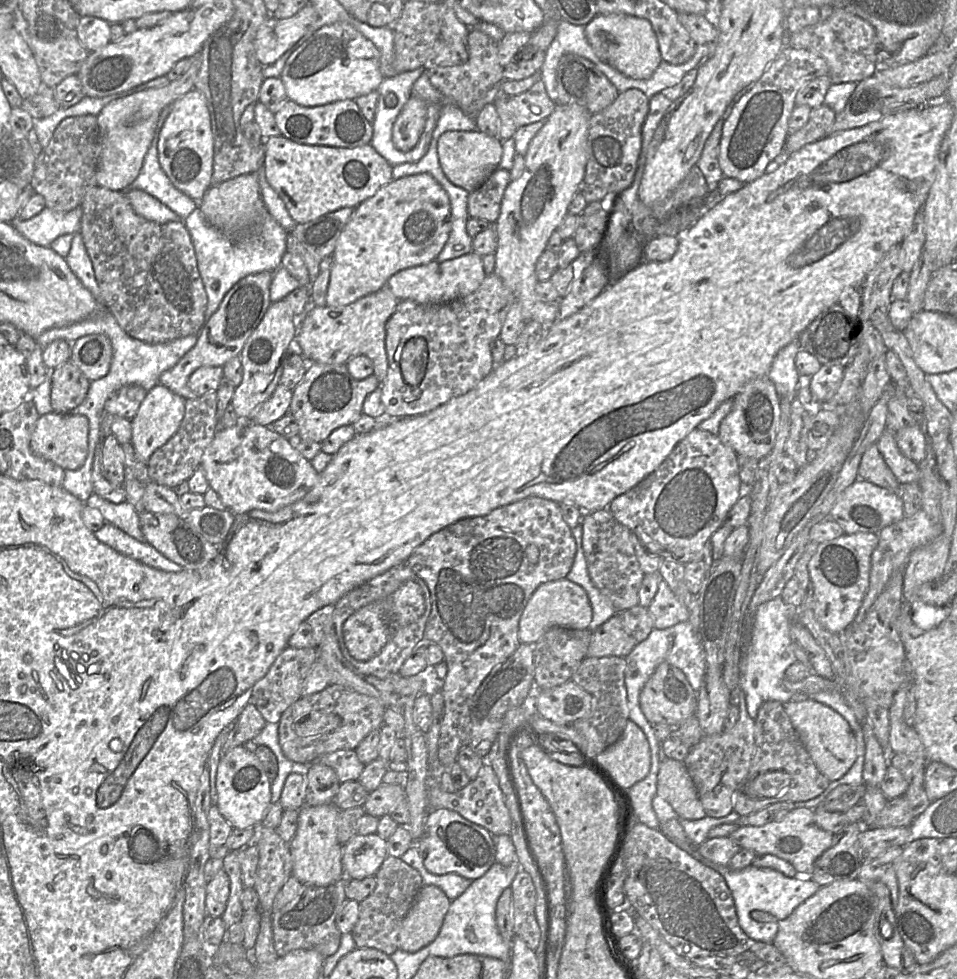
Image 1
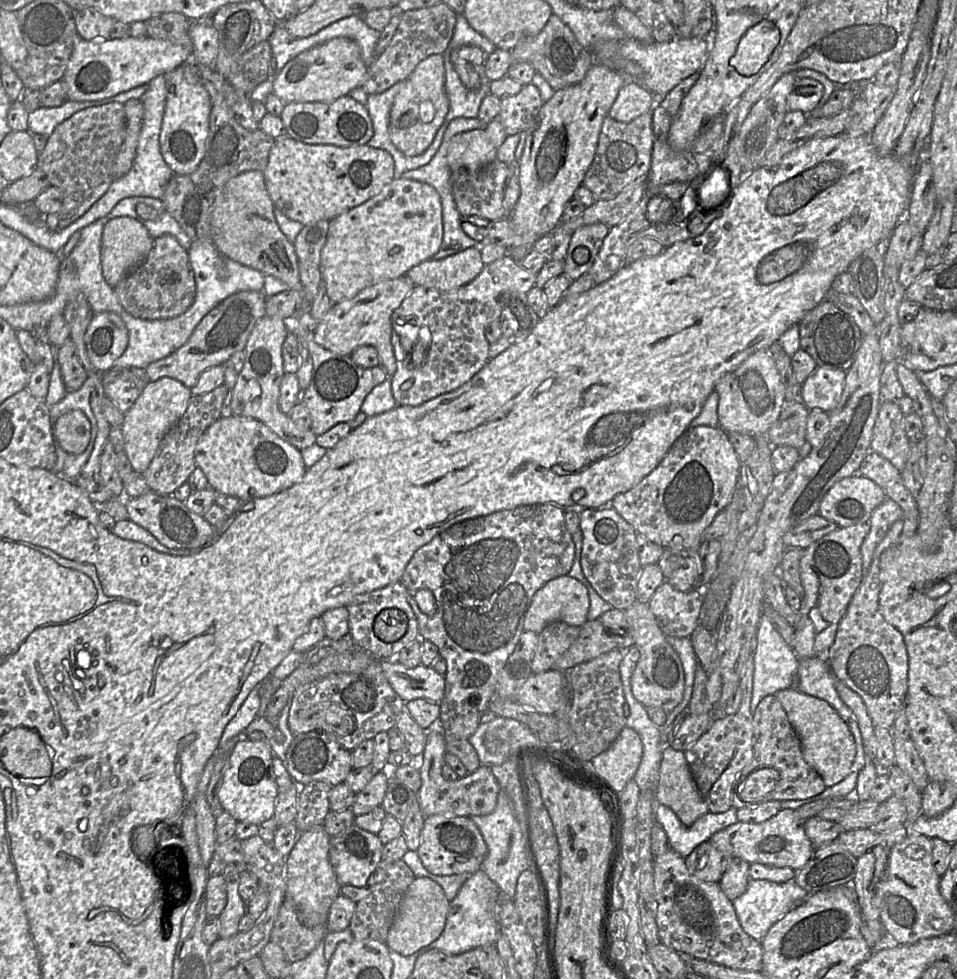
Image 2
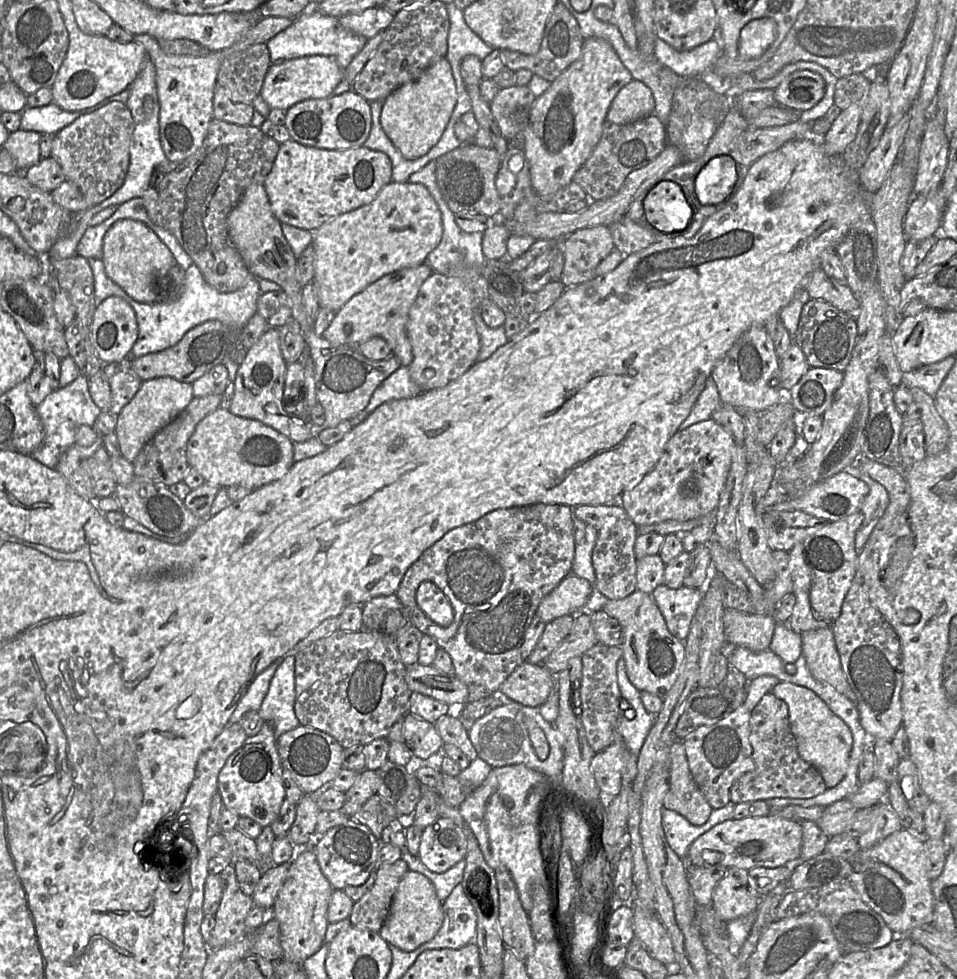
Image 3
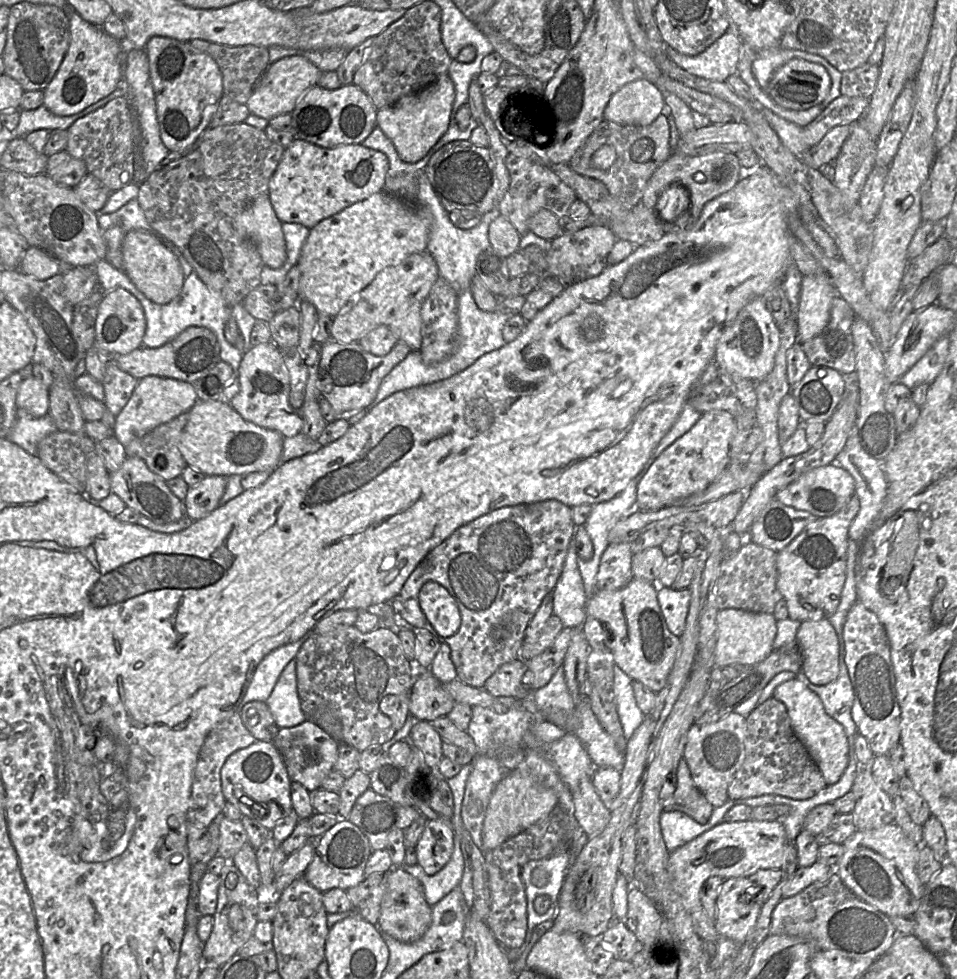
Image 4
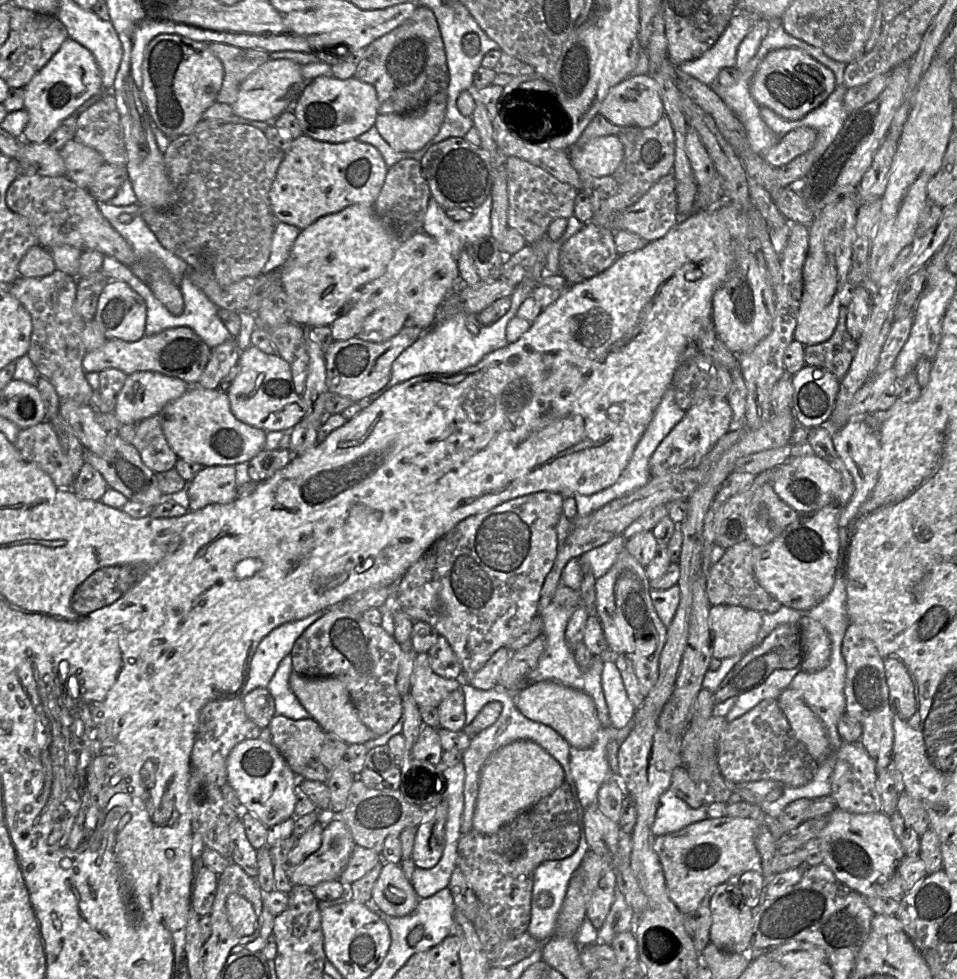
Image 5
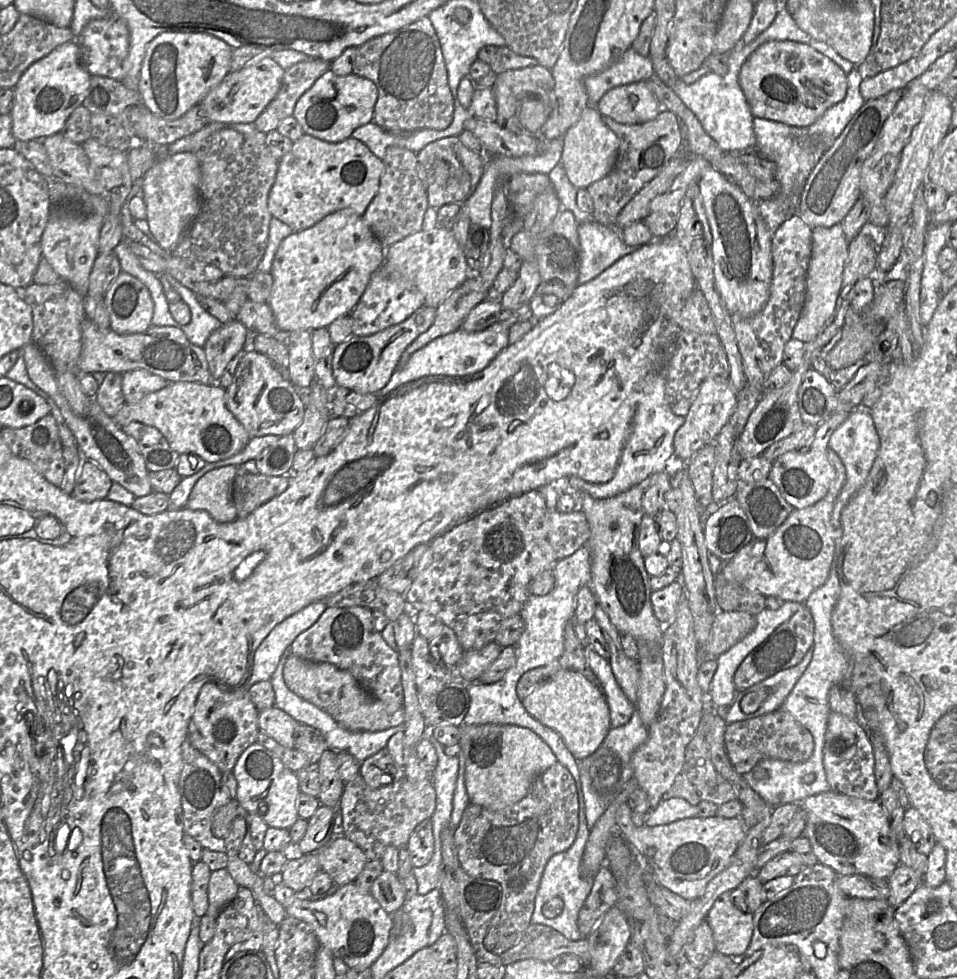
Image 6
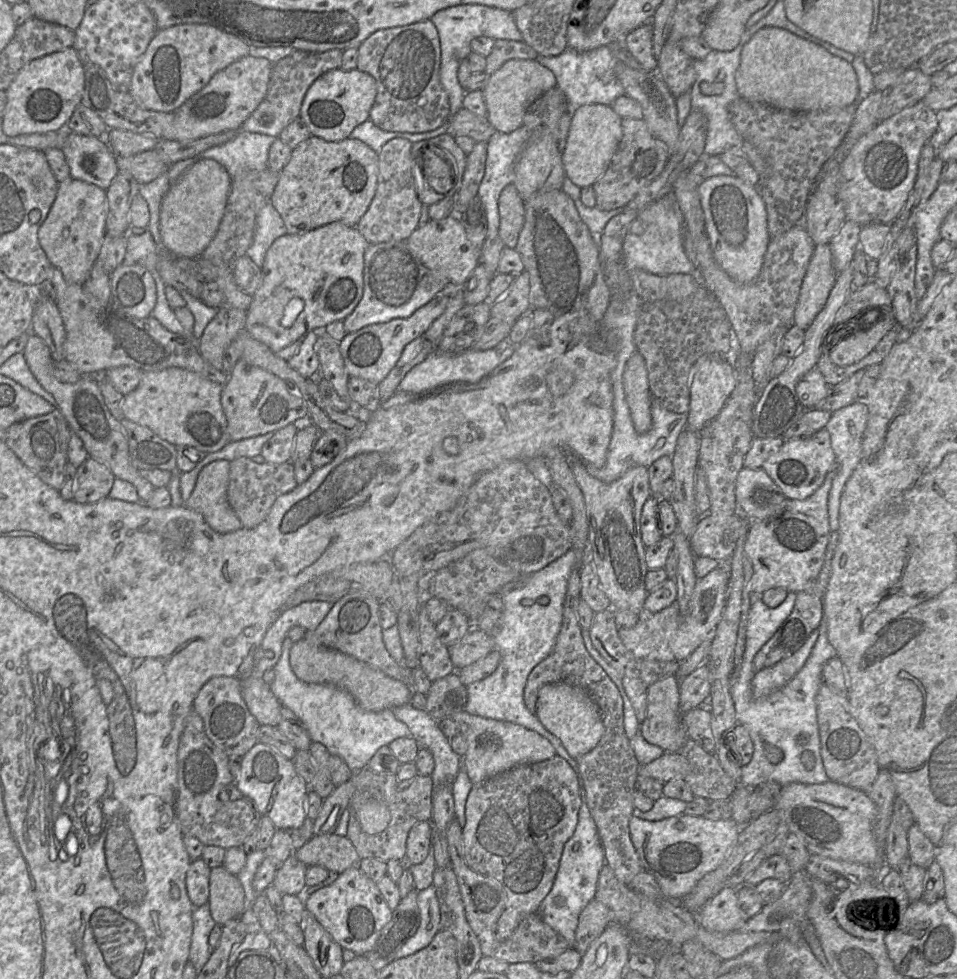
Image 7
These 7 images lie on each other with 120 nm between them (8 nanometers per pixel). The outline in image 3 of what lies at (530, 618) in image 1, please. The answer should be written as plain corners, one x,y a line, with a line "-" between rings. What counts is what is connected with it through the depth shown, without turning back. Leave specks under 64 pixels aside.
570,573
540,602
536,615
548,623
564,615
576,615
585,609
593,585

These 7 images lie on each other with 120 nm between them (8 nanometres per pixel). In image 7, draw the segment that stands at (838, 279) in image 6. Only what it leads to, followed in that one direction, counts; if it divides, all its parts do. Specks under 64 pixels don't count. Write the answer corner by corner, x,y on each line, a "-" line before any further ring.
829,244
815,246
803,279
794,313
794,325
806,331
825,306
836,283

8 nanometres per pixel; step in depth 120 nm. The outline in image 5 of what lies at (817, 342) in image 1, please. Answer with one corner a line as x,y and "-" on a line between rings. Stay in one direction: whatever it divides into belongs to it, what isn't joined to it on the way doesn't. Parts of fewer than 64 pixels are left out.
841,305
831,337
823,343
804,347
806,365
827,369
839,382
847,374
858,348
858,342
847,331
846,319
847,307

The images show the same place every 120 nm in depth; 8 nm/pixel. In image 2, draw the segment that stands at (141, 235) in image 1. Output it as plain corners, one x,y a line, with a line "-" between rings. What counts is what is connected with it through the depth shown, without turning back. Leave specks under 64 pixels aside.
172,235
154,239
144,261
114,287
121,306
131,316
143,320
165,320
185,313
196,295
194,273
189,254

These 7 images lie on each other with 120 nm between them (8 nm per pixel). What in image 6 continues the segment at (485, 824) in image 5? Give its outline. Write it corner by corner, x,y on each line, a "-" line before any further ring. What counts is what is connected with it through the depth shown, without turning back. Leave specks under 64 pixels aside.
516,725
459,726
459,745
465,759
465,784
470,803
491,811
523,799
534,780
558,760
550,746
532,730

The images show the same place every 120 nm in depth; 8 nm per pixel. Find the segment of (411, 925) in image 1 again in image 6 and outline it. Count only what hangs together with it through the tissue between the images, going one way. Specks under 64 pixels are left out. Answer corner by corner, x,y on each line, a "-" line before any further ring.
383,871
374,880
370,893
389,914
398,911
406,901
402,879
388,871

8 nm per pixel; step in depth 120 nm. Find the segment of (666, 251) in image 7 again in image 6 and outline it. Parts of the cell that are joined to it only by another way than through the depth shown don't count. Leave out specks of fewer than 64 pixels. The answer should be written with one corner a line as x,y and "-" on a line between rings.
595,221
579,224
577,229
580,241
579,284
596,278
620,258
640,247
626,245
618,229

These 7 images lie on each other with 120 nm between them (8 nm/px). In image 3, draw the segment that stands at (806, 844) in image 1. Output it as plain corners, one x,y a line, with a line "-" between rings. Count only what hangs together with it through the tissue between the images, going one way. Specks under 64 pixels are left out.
774,815
730,819
715,825
699,836
689,847
686,865
701,867
719,864
726,868
749,871
756,867
776,868
791,866
800,859
802,824

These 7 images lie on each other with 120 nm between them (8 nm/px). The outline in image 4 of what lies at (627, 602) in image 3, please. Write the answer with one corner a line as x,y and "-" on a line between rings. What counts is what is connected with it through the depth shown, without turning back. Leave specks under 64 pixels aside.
634,577
629,584
621,589
595,591
587,600
586,612
587,615
595,617
608,628
611,634
609,650
614,656
616,665
633,680
641,682
656,693
660,691
673,667
680,638
667,627
652,582

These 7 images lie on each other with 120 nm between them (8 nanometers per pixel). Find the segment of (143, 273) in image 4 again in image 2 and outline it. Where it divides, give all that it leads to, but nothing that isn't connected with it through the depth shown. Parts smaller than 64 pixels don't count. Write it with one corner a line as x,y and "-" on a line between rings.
131,217
110,219
103,229
101,264
105,281
114,288
137,268
153,247
146,227

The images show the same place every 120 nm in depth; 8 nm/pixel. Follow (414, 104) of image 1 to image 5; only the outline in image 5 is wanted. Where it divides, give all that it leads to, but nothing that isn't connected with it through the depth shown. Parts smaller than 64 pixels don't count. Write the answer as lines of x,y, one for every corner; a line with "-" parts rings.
437,94
424,106
406,114
378,114
374,127
397,152
415,152
438,132
446,112
446,95

